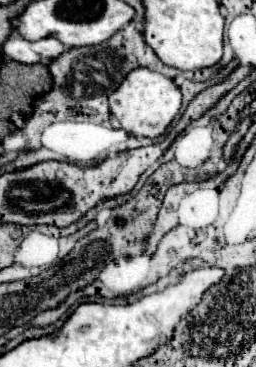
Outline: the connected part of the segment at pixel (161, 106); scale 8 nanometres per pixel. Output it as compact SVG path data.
M140 66L138 70L132 70L130 74L126 74L118 90L114 90L108 96L108 102L110 102L110 112L118 120L122 130L134 136L158 138L160 134L164 134L168 124L174 120L174 116L180 112L182 94L170 78L166 78L160 72L146 70Z

